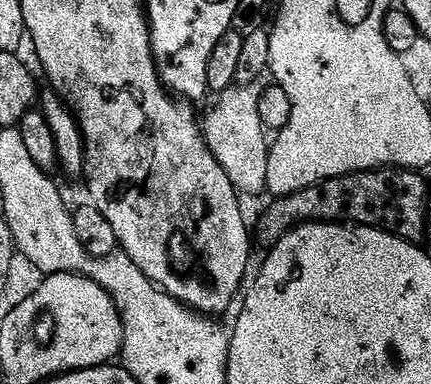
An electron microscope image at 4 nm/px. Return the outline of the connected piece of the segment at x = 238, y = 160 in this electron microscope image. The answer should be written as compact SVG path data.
M233 84L226 90L219 90L213 95L214 103L207 108L206 115L200 118L202 135L212 156L216 156L220 168L228 172L228 180L232 180L235 190L242 196L267 189L270 142L260 120L258 91L259 87L254 84Z

